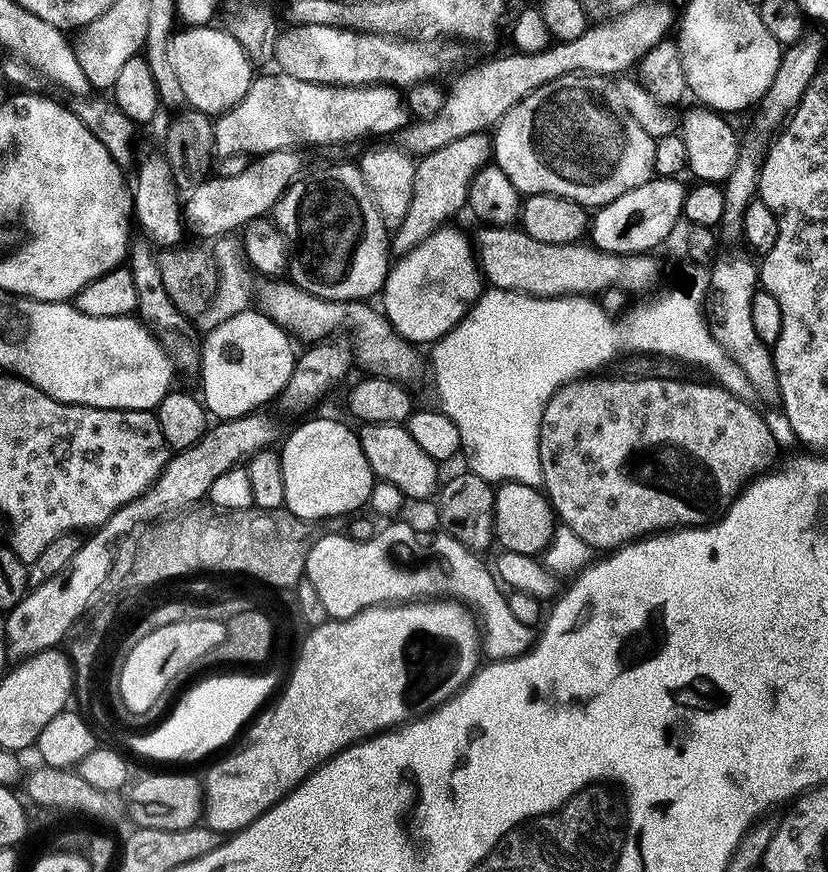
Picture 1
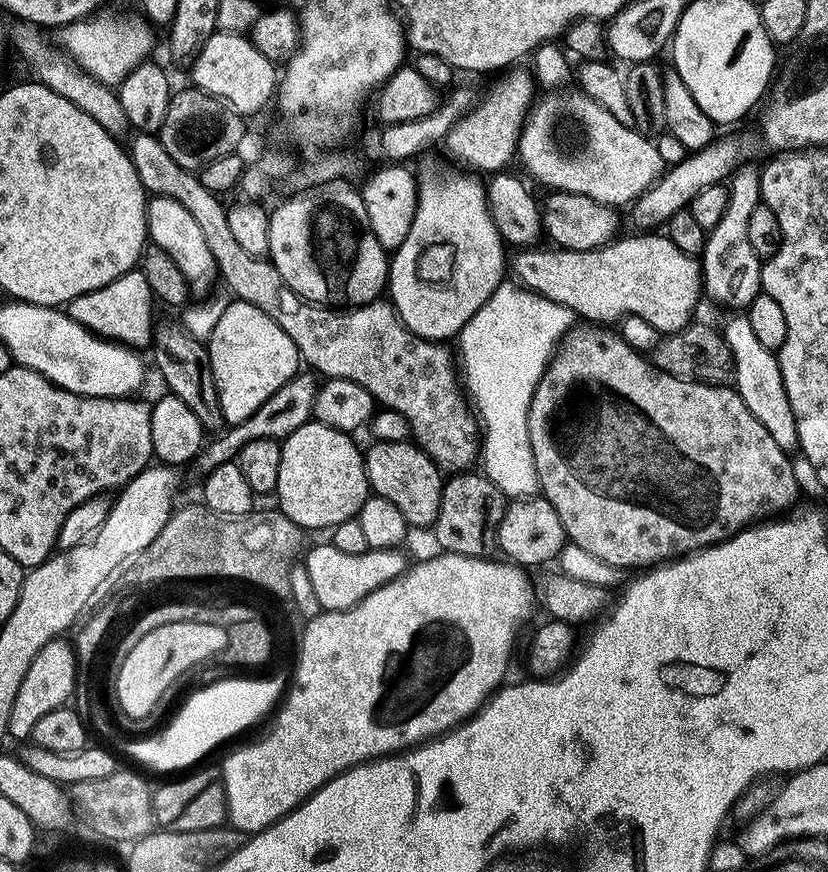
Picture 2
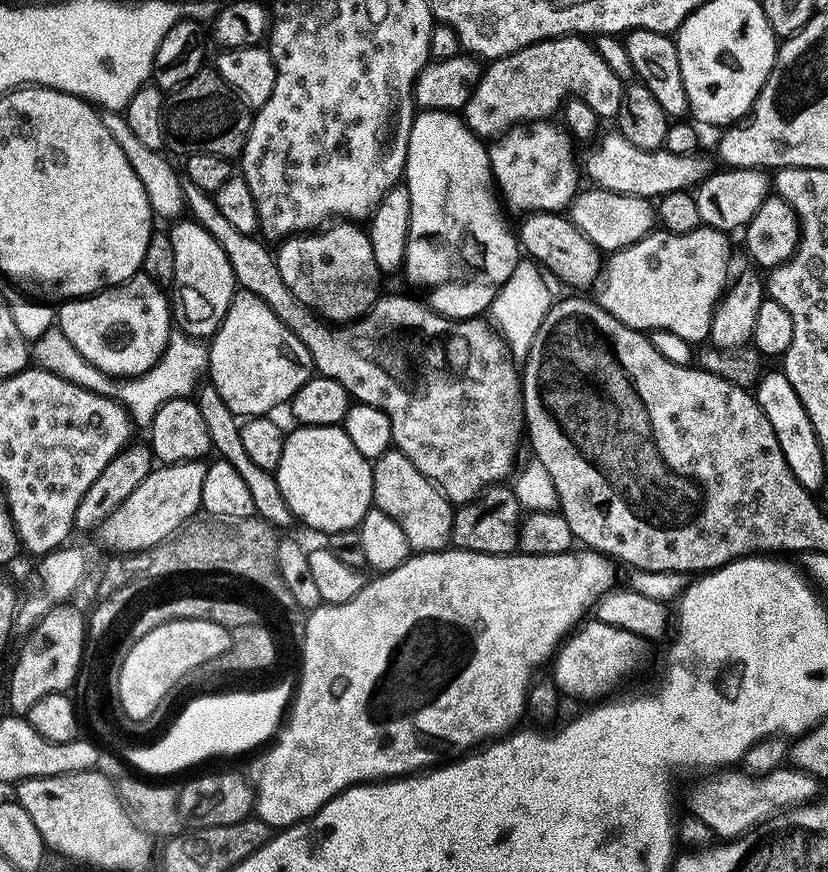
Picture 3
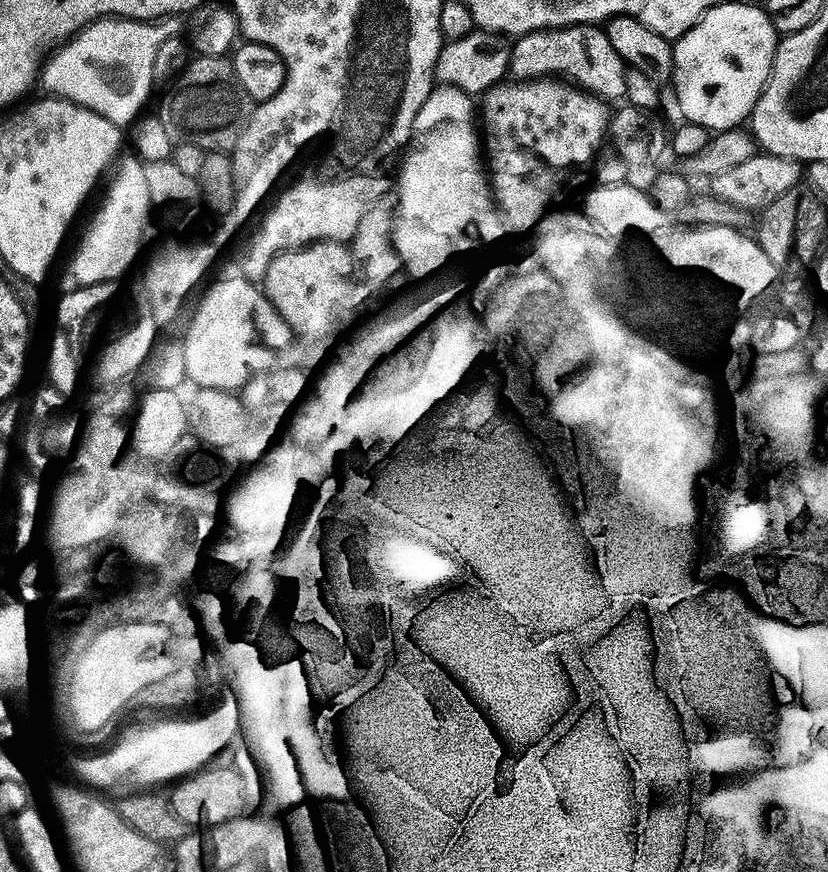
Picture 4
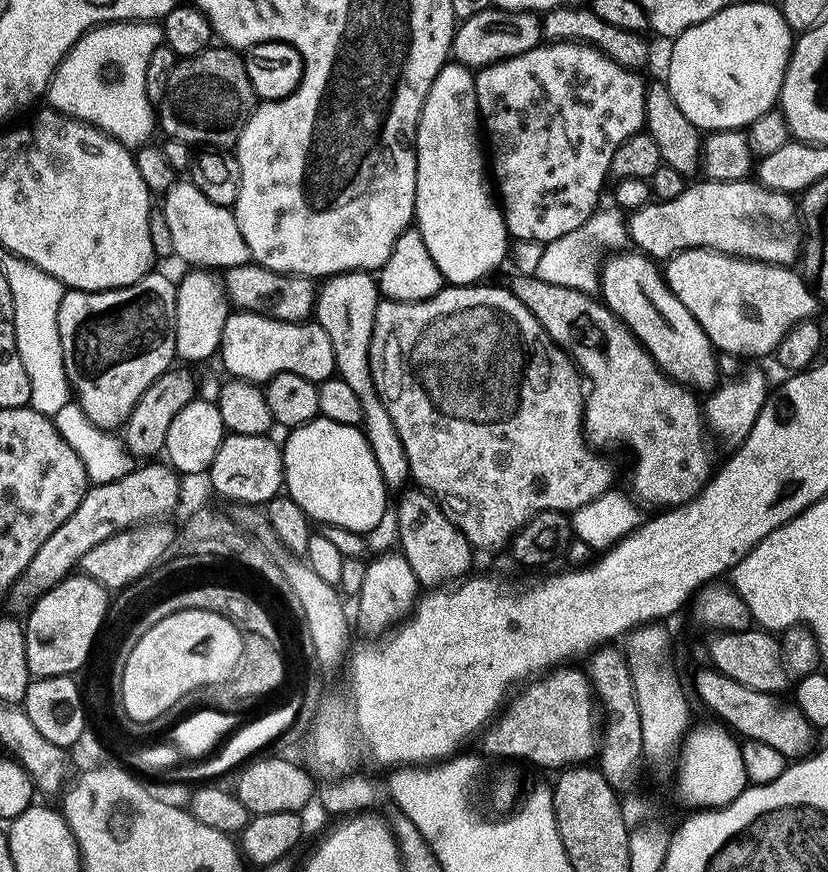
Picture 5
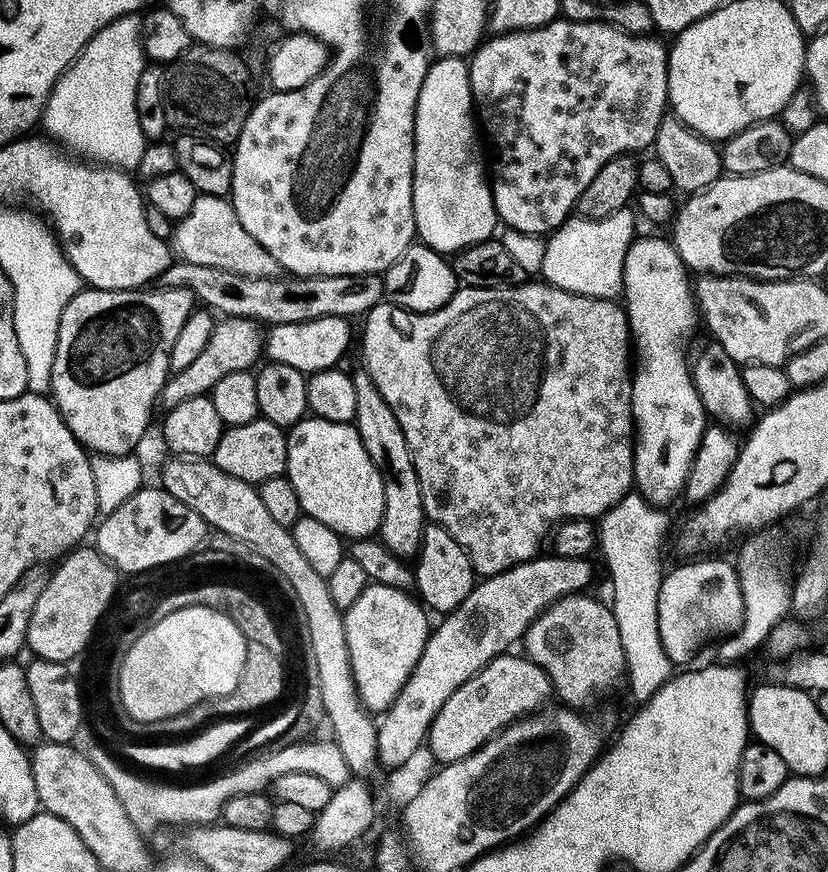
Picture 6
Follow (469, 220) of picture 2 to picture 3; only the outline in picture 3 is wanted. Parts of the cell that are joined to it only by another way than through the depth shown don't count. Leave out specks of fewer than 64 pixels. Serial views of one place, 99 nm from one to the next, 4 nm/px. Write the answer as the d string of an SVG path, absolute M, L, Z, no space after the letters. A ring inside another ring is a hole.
M417 111L412 118L402 180L410 194L408 243L404 246L402 272L414 287L425 292L428 307L440 317L470 320L487 313L500 287L514 274L522 259L522 249L500 213L502 204L494 187L485 141L471 132L456 112Z

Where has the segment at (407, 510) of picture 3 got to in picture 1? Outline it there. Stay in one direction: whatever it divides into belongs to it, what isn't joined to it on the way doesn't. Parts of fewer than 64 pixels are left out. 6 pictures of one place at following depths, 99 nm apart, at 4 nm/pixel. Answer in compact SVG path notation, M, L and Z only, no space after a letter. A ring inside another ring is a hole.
M366 424L359 429L362 454L366 454L366 462L370 466L373 477L377 481L385 480L402 490L409 501L424 500L437 491L436 468L438 462L410 438L407 427L399 424Z

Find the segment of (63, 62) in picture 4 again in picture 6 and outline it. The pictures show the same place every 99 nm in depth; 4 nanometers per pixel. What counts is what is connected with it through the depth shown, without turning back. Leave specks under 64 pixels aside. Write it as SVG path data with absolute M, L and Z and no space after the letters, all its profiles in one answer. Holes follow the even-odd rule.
M133 14L110 21L90 38L74 63L56 81L44 108L42 128L57 145L85 161L135 170L138 162L142 162L146 143L136 109L138 78L145 67L141 17Z

